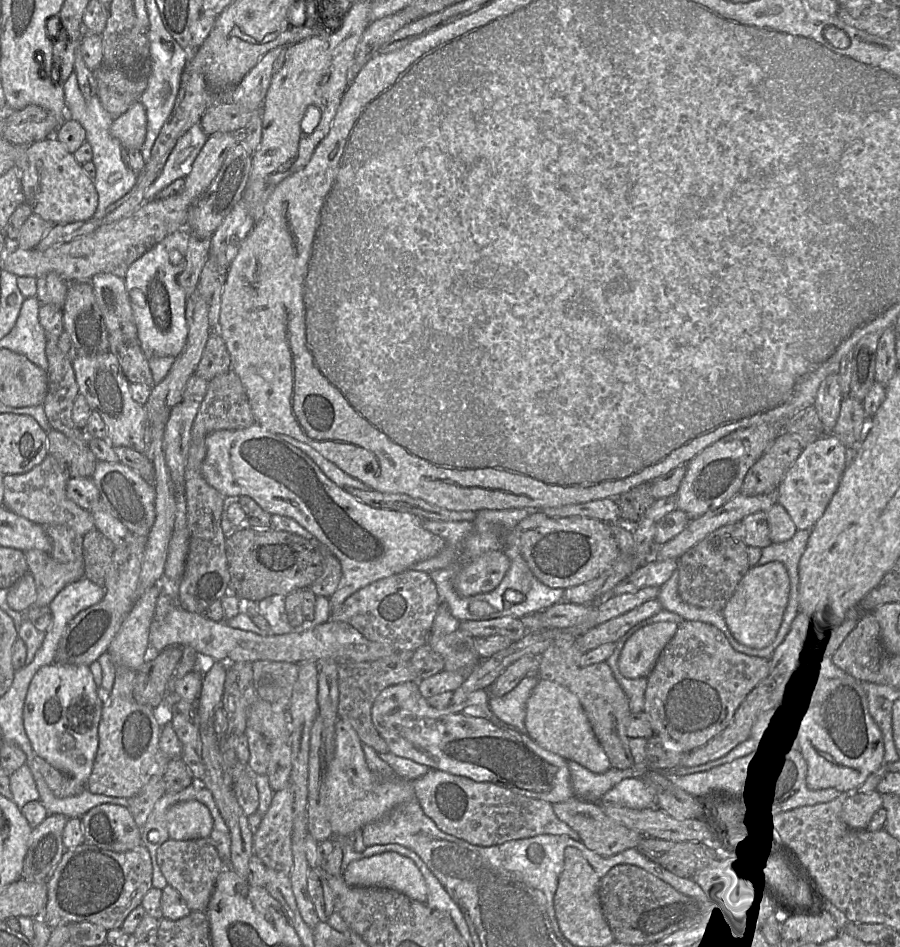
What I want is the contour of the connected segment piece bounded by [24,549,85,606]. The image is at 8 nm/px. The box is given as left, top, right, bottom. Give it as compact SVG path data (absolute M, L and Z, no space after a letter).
M36 549L27 550L24 555L28 572L35 579L36 606L49 606L66 585L80 580L85 575L84 559L80 562L60 563L49 554Z

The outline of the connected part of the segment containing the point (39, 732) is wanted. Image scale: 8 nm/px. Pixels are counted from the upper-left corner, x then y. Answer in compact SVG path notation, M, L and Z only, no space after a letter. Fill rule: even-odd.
M52 663L32 678L23 711L24 728L35 754L86 785L99 745L102 704L97 688L89 666Z

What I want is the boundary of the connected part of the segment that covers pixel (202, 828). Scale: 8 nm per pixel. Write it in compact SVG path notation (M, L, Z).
M184 801L172 805L166 813L170 839L193 840L210 837L213 818L209 809L198 801Z

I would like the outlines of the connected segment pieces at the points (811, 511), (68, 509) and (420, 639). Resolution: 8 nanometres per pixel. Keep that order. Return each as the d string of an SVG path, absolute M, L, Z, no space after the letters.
M825 433L818 440L804 447L801 454L787 470L777 489L777 503L782 505L798 530L811 530L824 514L837 491L842 475L850 462L850 452L834 433Z
M47 454L40 464L28 472L3 476L3 505L34 523L42 526L63 525L84 536L96 529L94 520L89 510L81 508L67 497L66 485L69 479L70 475L65 465Z
M405 570L379 579L349 596L344 603L335 608L331 619L350 624L366 638L389 645L396 651L415 651L427 644L429 634L440 605L440 597L431 573L423 570Z

